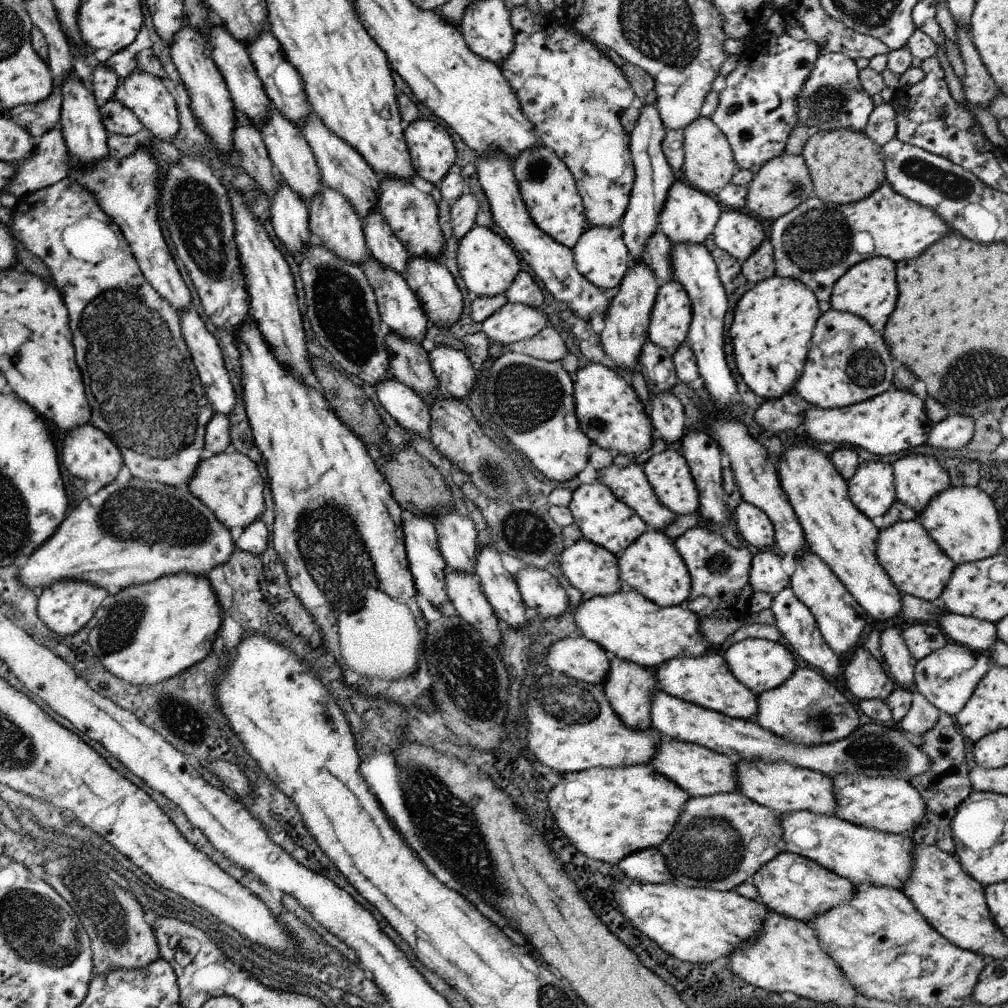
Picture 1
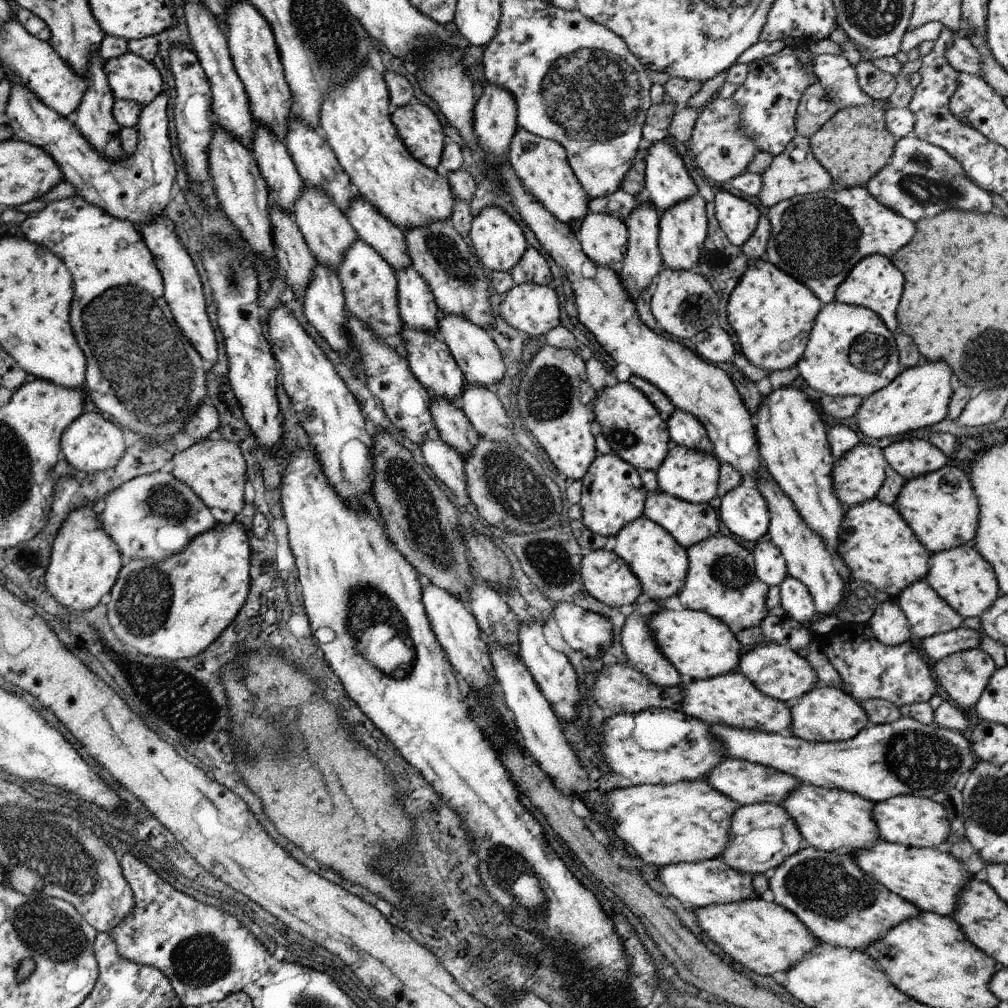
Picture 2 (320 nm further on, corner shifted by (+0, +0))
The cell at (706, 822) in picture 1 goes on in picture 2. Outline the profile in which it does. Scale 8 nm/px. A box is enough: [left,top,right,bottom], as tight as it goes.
[718,802,802,875]

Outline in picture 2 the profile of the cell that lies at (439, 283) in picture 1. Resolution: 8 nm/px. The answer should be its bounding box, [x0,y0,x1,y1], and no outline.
[438,313,506,388]

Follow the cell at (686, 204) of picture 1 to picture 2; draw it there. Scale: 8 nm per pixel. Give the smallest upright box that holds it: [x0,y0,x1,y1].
[644,140,698,214]

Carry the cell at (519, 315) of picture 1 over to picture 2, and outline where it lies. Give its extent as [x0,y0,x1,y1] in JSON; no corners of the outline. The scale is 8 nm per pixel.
[499,282,561,338]

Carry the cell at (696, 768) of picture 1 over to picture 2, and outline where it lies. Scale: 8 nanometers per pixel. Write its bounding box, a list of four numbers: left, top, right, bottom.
[705,757,800,806]

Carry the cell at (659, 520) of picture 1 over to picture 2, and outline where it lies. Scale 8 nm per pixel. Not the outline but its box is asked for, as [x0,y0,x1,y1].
[643,490,720,548]

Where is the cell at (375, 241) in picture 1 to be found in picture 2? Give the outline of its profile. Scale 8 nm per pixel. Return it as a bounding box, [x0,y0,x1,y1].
[395,266,440,334]

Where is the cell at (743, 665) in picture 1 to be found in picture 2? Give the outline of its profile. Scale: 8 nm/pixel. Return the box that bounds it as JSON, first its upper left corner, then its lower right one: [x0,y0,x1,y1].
[739,643,819,706]

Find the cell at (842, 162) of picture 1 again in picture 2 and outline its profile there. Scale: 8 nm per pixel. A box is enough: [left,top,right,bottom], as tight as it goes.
[810,105,897,187]

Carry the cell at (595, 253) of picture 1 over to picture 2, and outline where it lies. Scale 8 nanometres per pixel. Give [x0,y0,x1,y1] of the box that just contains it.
[578,211,628,270]

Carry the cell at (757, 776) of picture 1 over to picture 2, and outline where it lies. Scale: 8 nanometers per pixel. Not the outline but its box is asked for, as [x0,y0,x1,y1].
[780,782,881,851]

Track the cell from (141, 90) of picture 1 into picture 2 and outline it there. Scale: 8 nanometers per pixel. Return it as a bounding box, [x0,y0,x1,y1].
[105,52,164,106]

